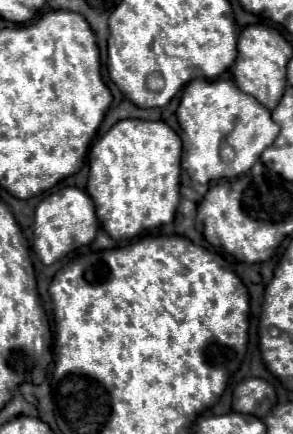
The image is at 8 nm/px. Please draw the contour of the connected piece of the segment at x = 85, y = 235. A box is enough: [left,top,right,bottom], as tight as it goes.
[34,187,98,265]

